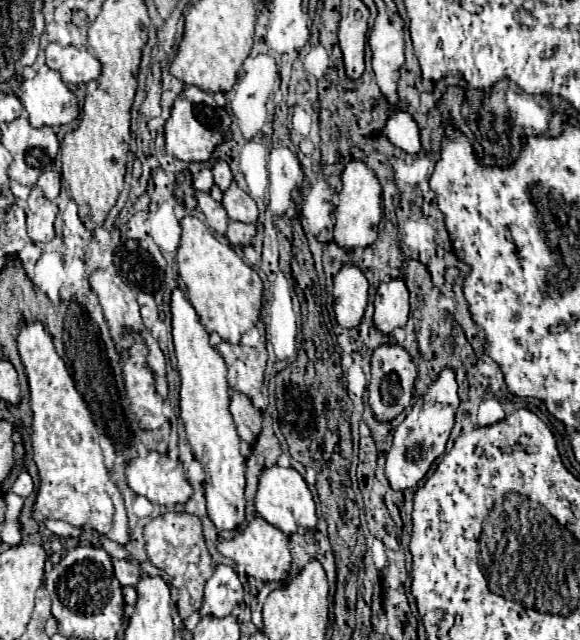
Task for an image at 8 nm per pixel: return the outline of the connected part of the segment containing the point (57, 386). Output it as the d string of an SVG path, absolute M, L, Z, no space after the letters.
M42 323L22 325L18 351L30 385L30 403L34 411L32 447L40 471L40 489L34 511L42 513L46 519L62 519L70 525L94 529L120 545L128 545L130 533L122 493L110 481L104 467L96 425Z

